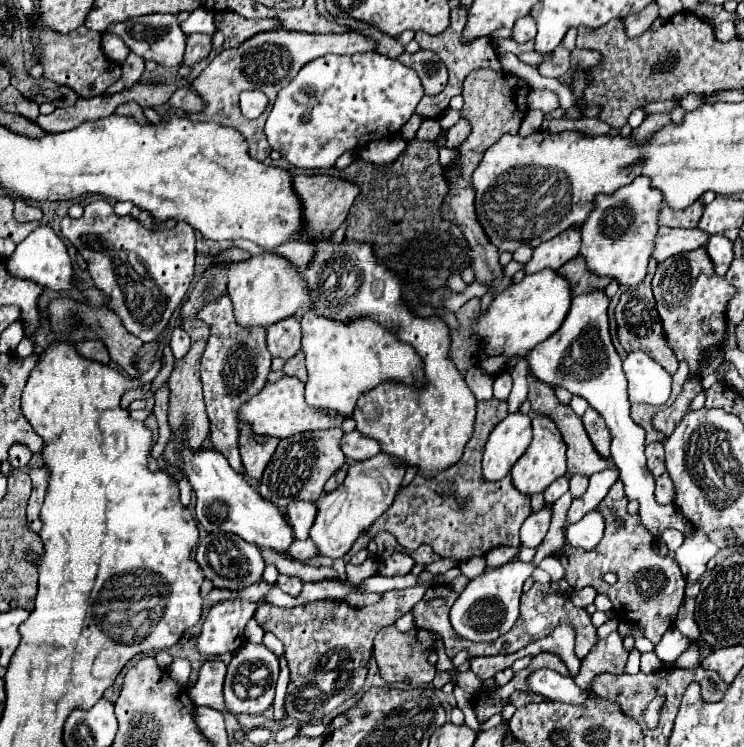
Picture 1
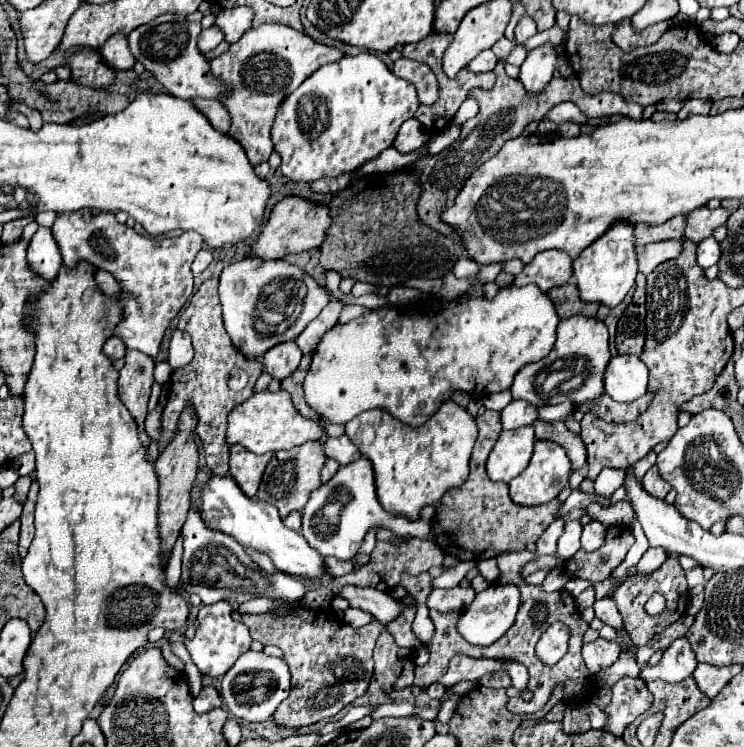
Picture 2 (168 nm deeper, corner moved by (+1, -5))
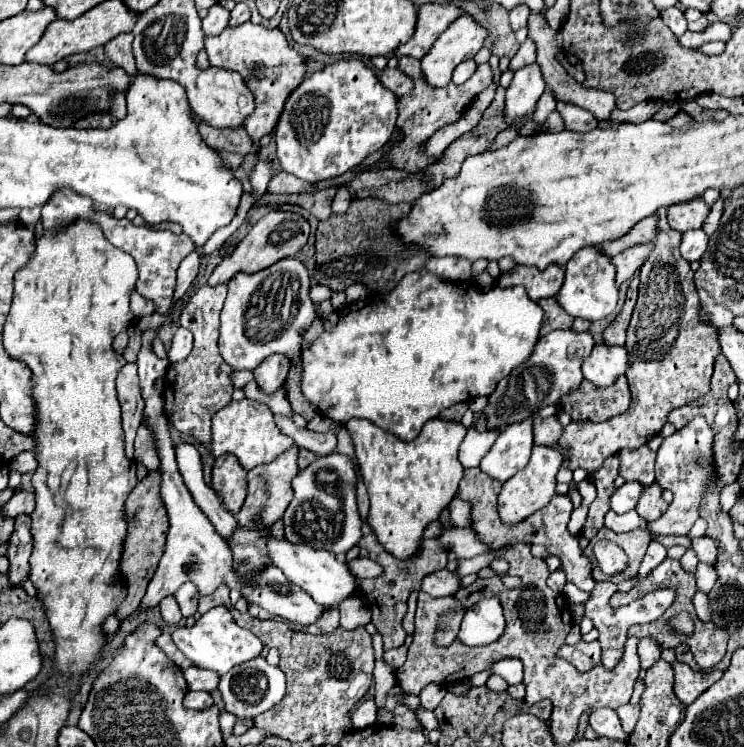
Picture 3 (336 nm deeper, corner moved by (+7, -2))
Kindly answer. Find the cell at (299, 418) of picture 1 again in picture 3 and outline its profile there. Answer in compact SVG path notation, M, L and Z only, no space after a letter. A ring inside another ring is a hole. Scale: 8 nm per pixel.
M248 398L232 400L232 402L228 402L228 406L218 410L212 418L212 454L214 454L214 458L230 452L230 454L238 456L240 464L246 470L252 470L258 464L272 462L276 456L286 452L290 446L294 446L292 438L288 438L286 434L280 434L280 428L276 426L276 420L274 420L274 412L262 402L248 400Z

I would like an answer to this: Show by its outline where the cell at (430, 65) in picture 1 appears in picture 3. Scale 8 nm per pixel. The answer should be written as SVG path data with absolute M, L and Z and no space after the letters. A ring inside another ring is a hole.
M384 68L380 74L382 84L392 90L396 96L404 96L404 94L412 94L412 78L408 78L404 72L400 72L398 68Z

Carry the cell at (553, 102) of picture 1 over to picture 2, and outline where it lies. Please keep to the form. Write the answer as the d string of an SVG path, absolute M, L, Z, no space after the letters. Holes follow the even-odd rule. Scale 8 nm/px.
M562 103L562 105L556 105L554 109L550 109L550 113L546 115L550 121L554 123L576 123L576 125L584 125L588 123L588 117L574 105L574 103Z

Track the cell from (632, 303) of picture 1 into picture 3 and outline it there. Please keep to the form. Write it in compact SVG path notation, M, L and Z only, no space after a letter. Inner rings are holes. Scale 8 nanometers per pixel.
M632 278L622 312L620 312L620 314L616 316L616 320L604 330L604 342L606 342L606 344L624 346L624 342L626 342L626 330L628 330L628 324L630 324L630 318L632 318L632 310L634 310L634 306L636 306L636 294L638 294L638 278Z

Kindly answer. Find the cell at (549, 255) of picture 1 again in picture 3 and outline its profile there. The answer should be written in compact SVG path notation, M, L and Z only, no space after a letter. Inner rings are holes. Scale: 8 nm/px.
M552 264L546 270L536 270L536 266L514 266L510 272L500 274L498 286L518 286L522 284L532 300L550 298L560 292L560 286L564 282L564 268L560 264Z

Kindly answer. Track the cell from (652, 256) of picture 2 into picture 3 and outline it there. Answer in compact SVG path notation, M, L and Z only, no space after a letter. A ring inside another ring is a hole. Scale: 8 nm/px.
M652 242L632 246L624 252L620 252L618 256L614 256L612 262L616 264L616 270L618 270L616 272L616 284L622 284L628 278L632 278L636 274L636 270L640 270L640 266L644 264L644 258L648 258L650 252L652 252Z

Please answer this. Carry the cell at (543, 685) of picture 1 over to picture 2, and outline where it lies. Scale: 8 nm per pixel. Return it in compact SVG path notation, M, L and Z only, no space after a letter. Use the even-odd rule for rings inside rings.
M588 701L588 715L590 715L590 721L592 721L592 729L600 729L600 731L606 729L608 715L602 709L598 709L592 701Z

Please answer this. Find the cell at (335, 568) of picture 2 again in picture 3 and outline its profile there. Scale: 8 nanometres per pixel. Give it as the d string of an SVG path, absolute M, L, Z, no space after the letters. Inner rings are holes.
M356 558L356 560L348 562L346 566L348 566L348 570L352 570L352 574L354 574L356 578L374 578L374 576L378 576L380 570L382 570L382 568L380 568L376 562L372 562L370 558Z

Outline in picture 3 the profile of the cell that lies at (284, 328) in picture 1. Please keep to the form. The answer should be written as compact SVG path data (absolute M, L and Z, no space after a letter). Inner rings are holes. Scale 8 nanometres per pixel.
M272 354L272 358L266 358L254 370L254 378L258 386L270 394L270 392L276 392L284 384L288 370L290 370L288 358L284 358L284 354Z

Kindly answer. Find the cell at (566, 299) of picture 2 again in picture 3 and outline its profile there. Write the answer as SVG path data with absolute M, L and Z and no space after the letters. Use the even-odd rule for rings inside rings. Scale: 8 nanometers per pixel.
M542 298L538 304L544 308L544 322L542 322L540 336L544 336L556 328L572 326L574 318L570 314L564 314L564 310L560 310L560 304L556 302L556 298Z

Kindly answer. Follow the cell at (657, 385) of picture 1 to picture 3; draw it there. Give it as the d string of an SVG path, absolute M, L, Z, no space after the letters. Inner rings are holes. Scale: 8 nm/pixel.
M596 344L592 354L584 360L582 372L584 378L600 388L612 386L616 378L626 376L626 370L630 366L628 352L624 346L608 346L608 344Z

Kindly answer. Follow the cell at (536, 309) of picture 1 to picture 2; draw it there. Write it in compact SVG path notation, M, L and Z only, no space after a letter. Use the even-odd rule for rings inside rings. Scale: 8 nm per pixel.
M526 285L526 287L502 287L496 297L492 301L484 299L484 297L472 297L472 295L462 295L458 299L452 301L442 301L442 299L434 299L430 305L420 303L420 305L412 305L410 309L396 309L396 307L388 307L388 309L380 309L380 311L368 311L356 319L352 319L346 325L336 325L330 331L324 333L322 341L318 343L318 349L312 357L312 365L310 371L304 379L304 393L306 393L306 401L308 405L326 421L330 423L348 423L350 419L354 419L356 415L360 415L362 411L368 409L386 409L394 419L402 421L408 427L420 427L424 425L438 409L444 401L448 401L452 397L454 391L464 391L468 395L472 395L474 399L492 395L492 393L500 393L510 389L516 373L528 365L528 363L536 363L542 357L546 357L546 353L550 353L550 349L554 347L556 341L556 327L558 327L558 317L554 313L554 307L550 305L550 299L536 287L536 285Z

